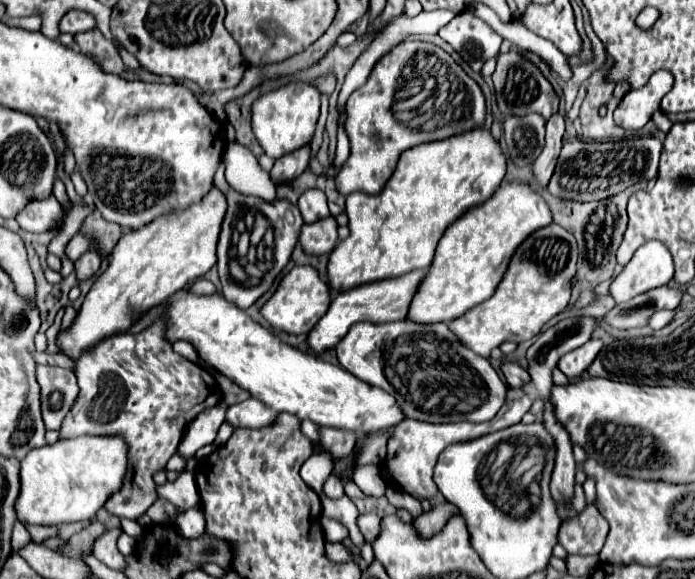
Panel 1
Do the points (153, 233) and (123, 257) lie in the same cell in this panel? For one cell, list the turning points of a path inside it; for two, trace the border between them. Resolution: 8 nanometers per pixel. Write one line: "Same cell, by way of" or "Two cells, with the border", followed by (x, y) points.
Same cell, by way of (135, 247)

